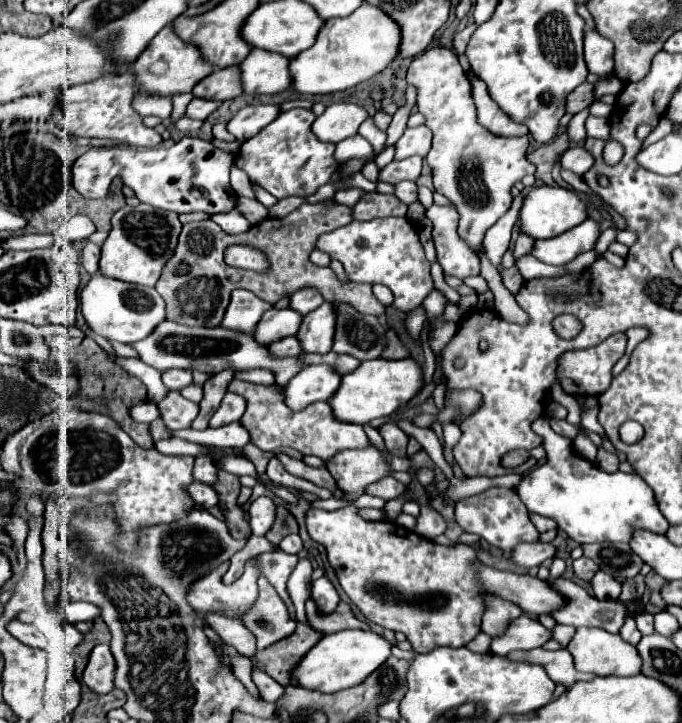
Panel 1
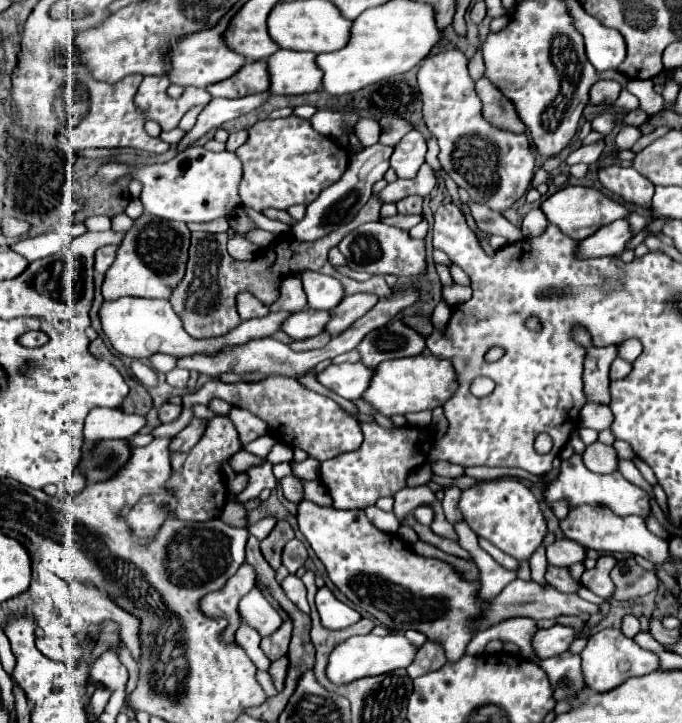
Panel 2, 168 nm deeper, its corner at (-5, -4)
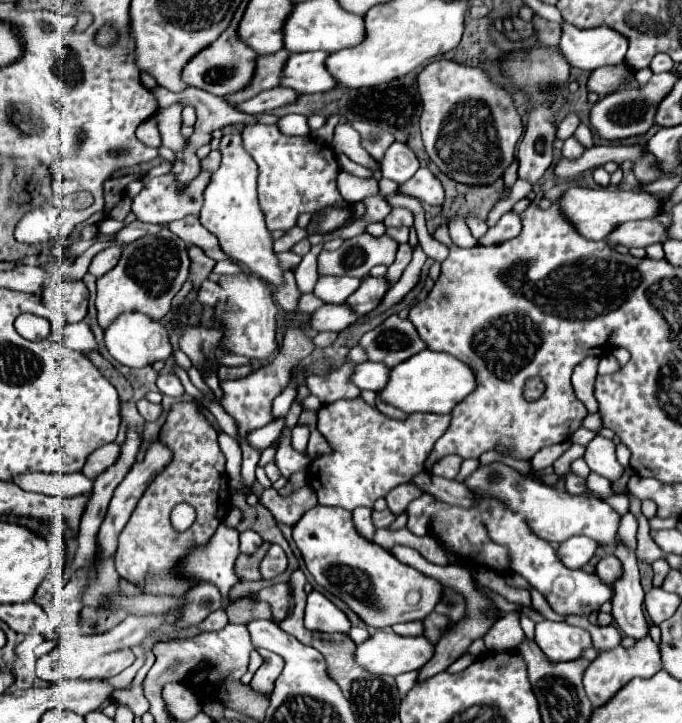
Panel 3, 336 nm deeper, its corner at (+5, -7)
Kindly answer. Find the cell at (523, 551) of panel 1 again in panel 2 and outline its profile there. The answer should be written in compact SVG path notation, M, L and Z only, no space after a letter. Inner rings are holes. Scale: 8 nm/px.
M563 538L547 546L547 562L553 566L573 566L585 560L585 546L575 540Z

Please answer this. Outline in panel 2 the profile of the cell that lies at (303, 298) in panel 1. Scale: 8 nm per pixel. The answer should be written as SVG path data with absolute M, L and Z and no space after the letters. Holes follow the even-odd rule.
M303 270L303 288L309 300L309 308L315 310L333 310L341 300L343 300L343 286L337 278L313 272L313 270Z

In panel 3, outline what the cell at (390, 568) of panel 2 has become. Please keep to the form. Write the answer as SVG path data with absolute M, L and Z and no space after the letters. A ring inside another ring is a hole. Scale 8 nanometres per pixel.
M315 505L293 525L293 541L313 579L345 601L369 627L385 629L397 623L423 621L441 601L443 585L403 565L381 545L361 537L345 509Z

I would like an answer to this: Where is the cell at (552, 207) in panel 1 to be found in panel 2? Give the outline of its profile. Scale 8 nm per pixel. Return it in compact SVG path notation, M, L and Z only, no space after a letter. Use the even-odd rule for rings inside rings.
M565 186L559 192L555 192L553 196L549 196L543 204L541 204L545 216L549 222L555 222L567 236L577 238L577 240L585 240L591 234L595 234L601 226L627 218L631 214L631 210L627 210L621 202L605 196L603 192L595 190L595 188L585 188L585 186Z

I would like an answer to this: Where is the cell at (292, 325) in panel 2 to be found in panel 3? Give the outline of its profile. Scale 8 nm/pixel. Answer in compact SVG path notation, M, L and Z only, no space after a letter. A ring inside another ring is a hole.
M323 305L317 313L309 315L309 327L313 331L343 331L359 317L349 309L349 305Z

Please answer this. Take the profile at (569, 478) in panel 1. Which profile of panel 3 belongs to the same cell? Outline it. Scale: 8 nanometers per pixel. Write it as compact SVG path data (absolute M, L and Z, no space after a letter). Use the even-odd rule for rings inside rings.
M589 473L589 477L587 477L585 485L587 485L587 495L589 495L589 497L607 499L607 497L615 495L615 493L613 493L613 489L611 489L611 485L609 485L609 481L607 481L605 477L597 475L597 473Z

